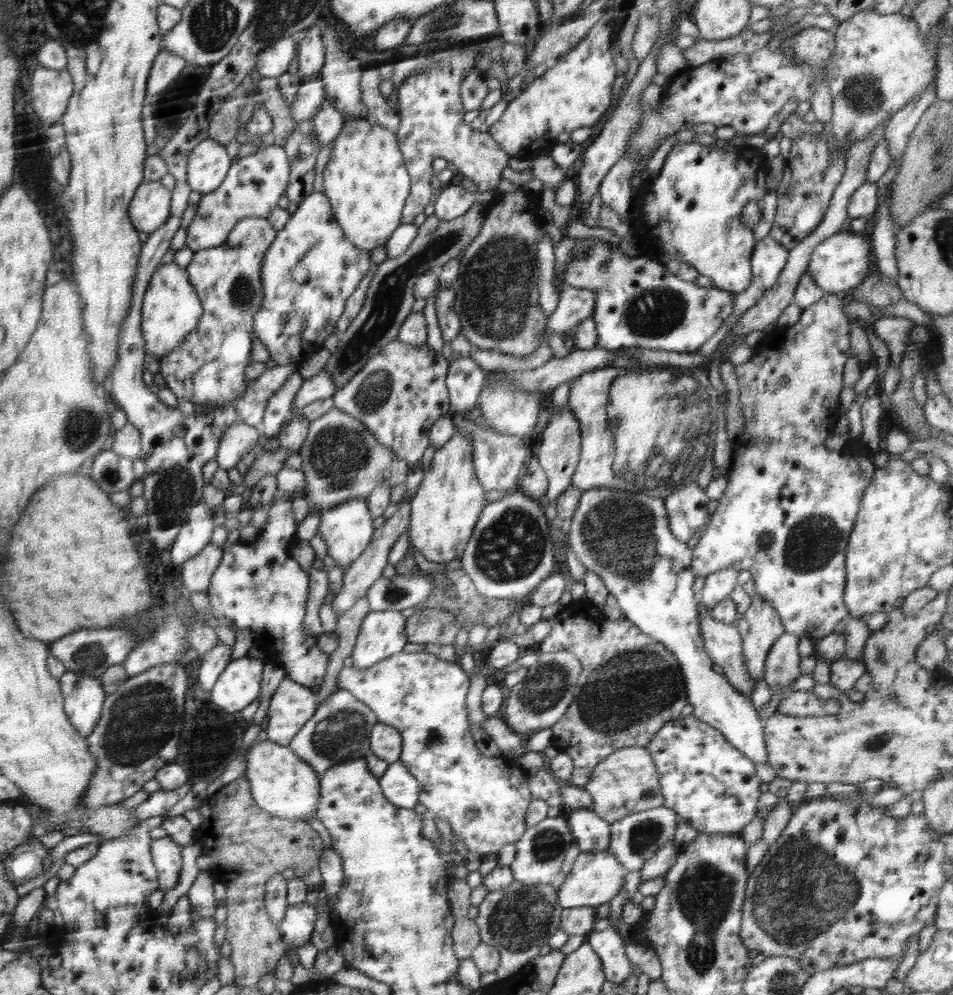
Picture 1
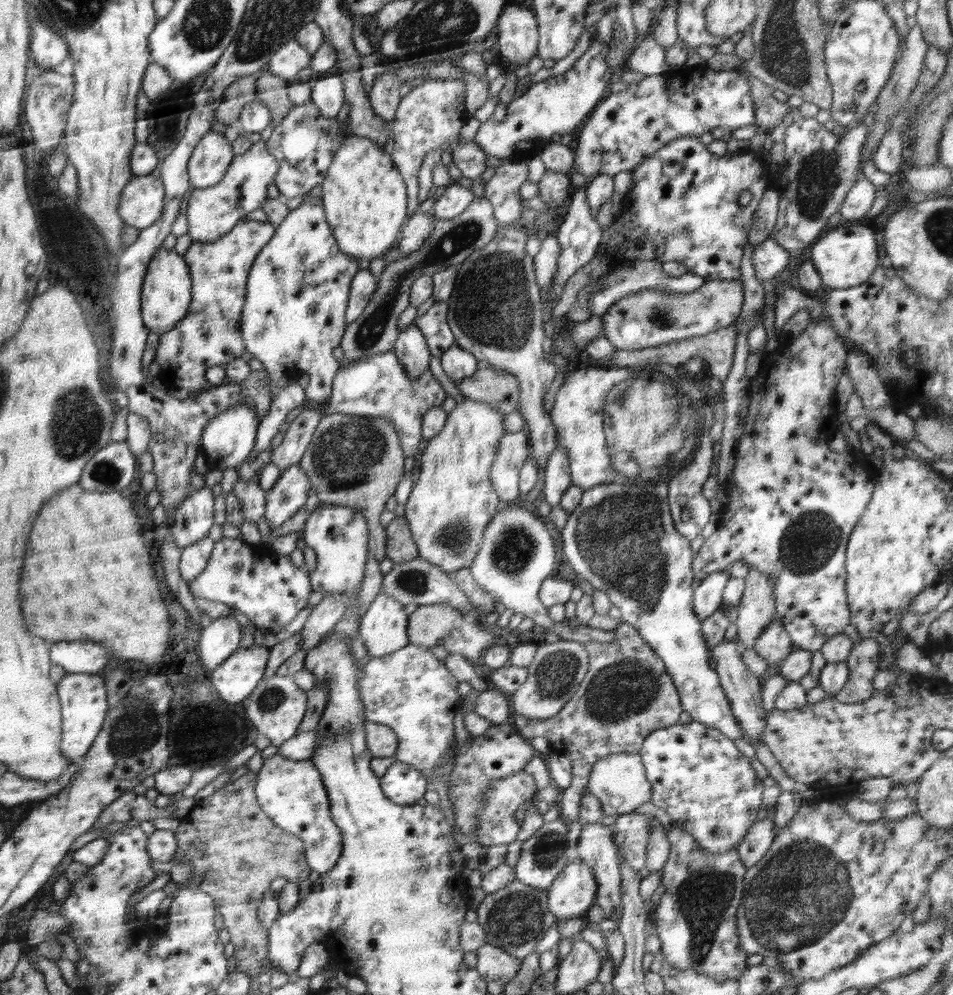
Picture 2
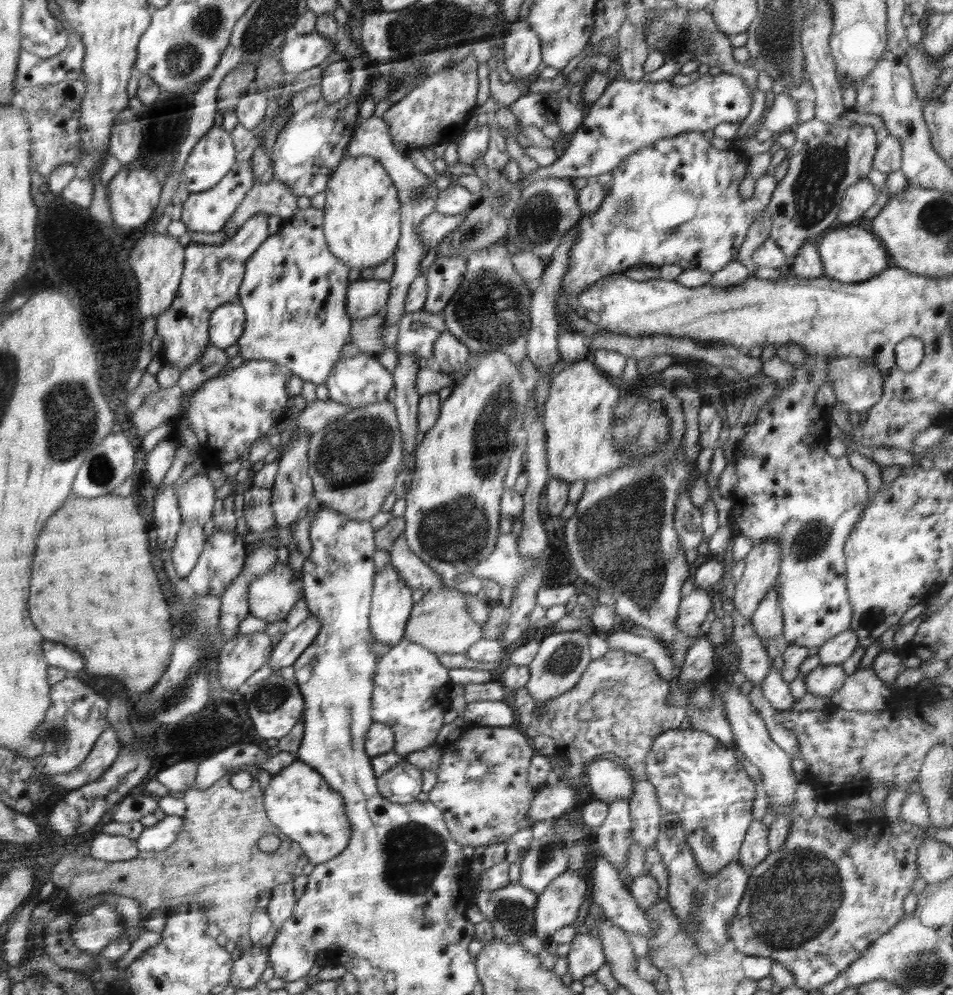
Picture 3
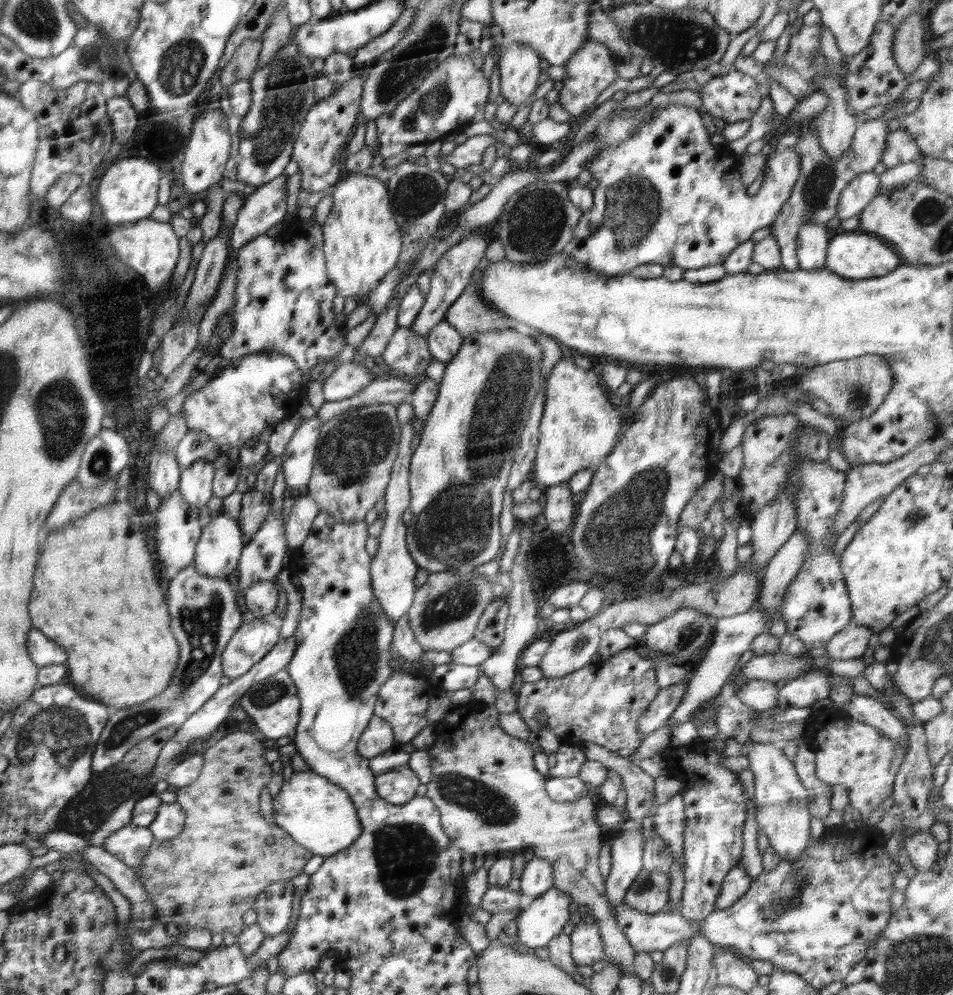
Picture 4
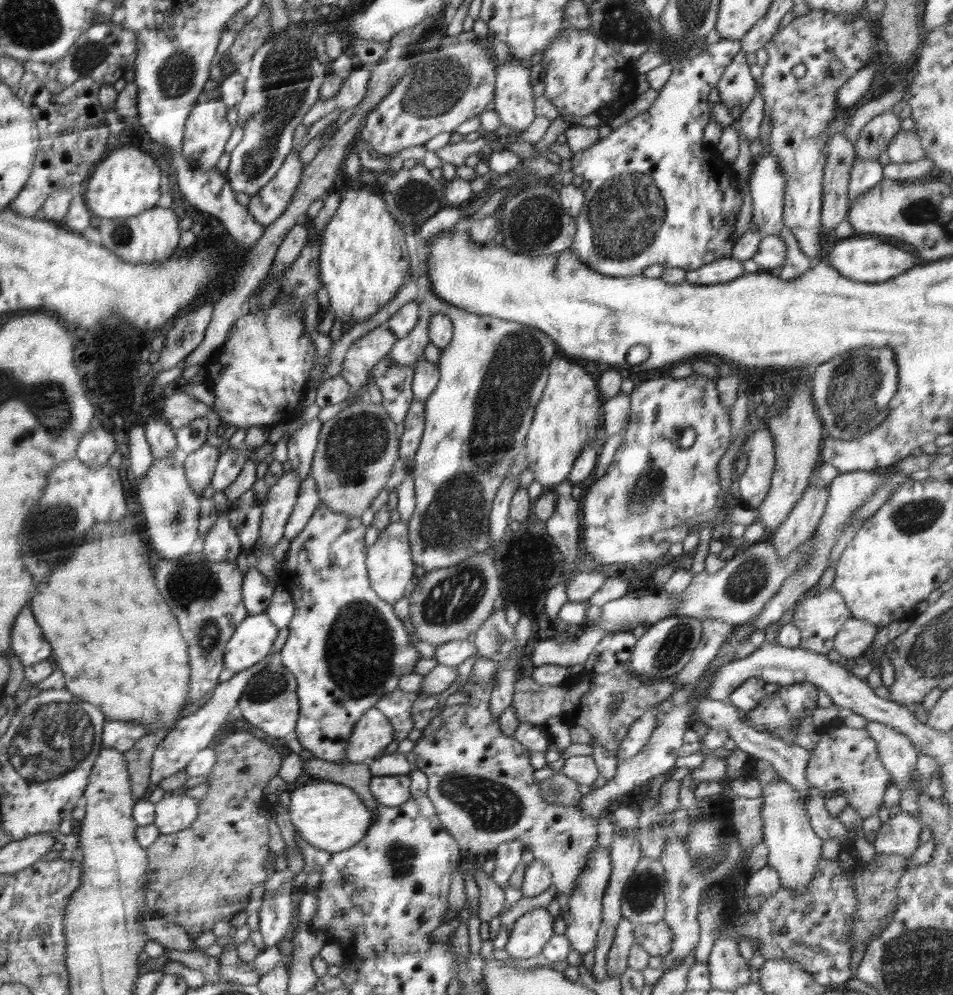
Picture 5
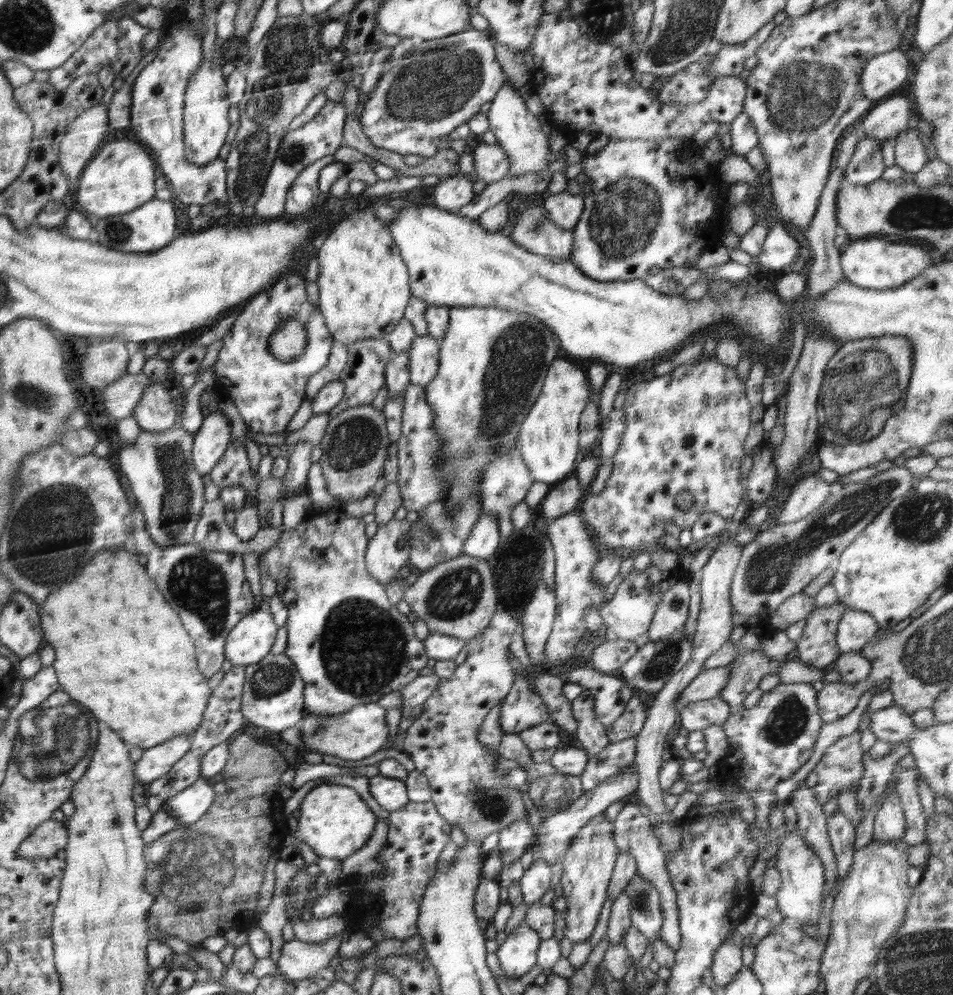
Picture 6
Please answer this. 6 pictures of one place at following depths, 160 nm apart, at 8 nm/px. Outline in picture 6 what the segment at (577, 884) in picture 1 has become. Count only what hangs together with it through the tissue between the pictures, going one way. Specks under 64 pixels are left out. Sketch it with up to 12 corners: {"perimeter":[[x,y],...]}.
{"perimeter":[[522,921],[495,952],[506,978],[537,964],[540,935]]}

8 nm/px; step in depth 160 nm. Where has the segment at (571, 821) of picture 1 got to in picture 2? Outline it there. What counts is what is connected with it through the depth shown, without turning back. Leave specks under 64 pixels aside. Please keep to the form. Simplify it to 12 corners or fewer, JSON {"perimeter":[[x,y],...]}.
{"perimeter":[[583,823],[578,858],[597,882],[595,904],[619,922],[620,858],[614,828]]}

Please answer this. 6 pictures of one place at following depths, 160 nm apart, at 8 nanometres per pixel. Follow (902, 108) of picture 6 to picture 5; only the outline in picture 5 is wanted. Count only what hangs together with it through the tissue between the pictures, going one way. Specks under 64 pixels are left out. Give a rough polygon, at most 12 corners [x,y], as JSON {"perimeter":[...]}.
{"perimeter":[[895,109],[874,116],[854,144],[855,158],[878,159],[901,131]]}

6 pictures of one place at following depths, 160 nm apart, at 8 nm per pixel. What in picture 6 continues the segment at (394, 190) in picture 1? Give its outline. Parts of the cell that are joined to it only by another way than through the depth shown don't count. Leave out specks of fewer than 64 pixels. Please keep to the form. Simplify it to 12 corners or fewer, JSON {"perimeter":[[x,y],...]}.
{"perimeter":[[345,216],[318,250],[333,341],[384,338],[413,296],[387,225]]}

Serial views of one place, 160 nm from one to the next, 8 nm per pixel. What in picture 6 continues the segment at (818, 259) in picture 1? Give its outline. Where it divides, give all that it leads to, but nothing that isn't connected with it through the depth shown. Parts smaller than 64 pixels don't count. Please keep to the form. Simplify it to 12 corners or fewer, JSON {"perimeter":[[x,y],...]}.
{"perimeter":[[880,238],[842,249],[845,278],[862,288],[906,284],[933,264],[919,245]]}

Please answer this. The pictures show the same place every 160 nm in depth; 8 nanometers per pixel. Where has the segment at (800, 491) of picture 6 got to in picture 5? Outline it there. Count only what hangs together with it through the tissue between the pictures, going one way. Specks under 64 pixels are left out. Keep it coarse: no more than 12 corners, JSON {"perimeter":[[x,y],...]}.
{"perimeter":[[808,486],[769,539],[780,560],[817,532],[828,487]]}

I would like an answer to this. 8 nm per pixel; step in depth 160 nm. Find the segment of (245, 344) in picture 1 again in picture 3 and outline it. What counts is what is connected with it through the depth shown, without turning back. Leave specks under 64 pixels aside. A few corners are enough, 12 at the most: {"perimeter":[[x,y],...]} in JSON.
{"perimeter":[[253,214],[219,245],[184,249],[178,296],[156,317],[162,366],[182,372],[210,344],[268,238]]}

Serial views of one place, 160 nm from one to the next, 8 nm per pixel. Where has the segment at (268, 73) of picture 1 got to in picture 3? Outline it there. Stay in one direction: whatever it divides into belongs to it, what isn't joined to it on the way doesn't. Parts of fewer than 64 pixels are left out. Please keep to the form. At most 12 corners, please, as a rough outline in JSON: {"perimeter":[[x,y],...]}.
{"perimeter":[[315,30],[277,51],[285,74],[295,75],[330,56],[336,43]]}

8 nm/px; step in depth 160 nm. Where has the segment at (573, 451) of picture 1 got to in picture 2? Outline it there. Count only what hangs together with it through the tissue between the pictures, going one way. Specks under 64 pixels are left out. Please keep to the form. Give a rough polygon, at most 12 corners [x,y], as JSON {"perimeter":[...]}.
{"perimeter":[[556,444],[540,500],[558,506],[573,485],[567,452]]}

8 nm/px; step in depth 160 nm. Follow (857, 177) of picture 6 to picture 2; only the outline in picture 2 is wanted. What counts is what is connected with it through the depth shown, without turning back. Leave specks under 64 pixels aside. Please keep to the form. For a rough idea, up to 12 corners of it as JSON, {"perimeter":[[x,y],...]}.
{"perimeter":[[859,178],[840,206],[842,224],[862,218],[877,186]]}

